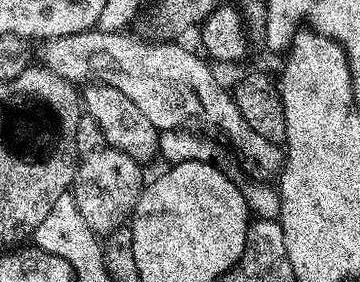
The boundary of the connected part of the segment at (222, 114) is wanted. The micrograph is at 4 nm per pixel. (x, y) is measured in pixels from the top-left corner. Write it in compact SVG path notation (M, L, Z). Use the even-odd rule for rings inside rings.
M89 30L41 40L38 44L39 63L46 70L58 74L58 78L66 78L77 86L103 86L126 94L126 98L130 98L130 102L150 118L157 130L183 129L187 120L204 112L205 122L217 124L254 163L273 170L281 167L281 145L266 142L262 134L254 134L246 118L242 118L233 93L220 88L212 73L213 65L203 55L195 56L180 42L153 42L128 35L127 31Z

